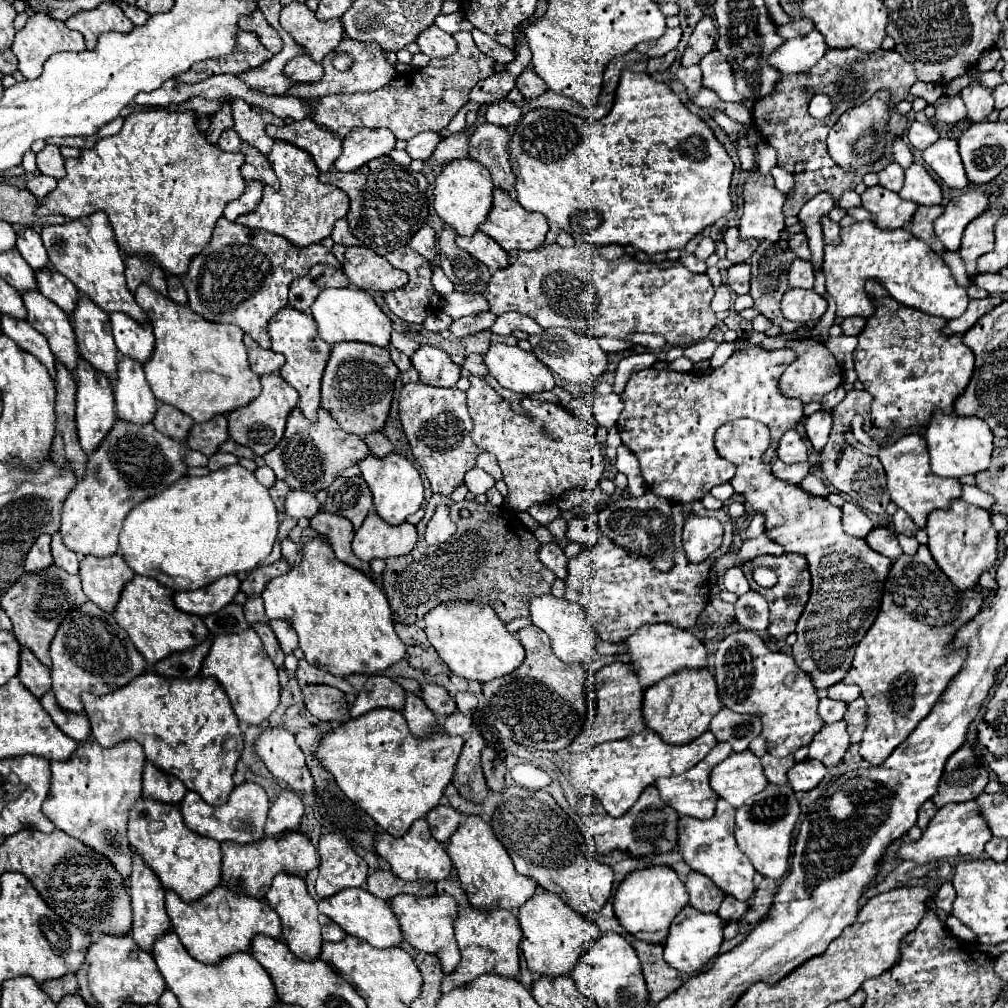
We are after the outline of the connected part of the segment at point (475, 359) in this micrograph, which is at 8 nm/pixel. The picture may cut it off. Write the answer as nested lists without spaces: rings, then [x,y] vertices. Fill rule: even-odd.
[[[469,354],[465,358],[465,362],[461,364],[461,368],[469,370],[473,376],[485,376],[487,374],[487,366],[483,362],[483,356],[479,356],[479,354]]]

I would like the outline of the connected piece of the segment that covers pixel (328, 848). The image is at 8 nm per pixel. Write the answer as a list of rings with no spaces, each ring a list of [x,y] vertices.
[[[325,834],[319,840],[319,856],[321,856],[321,864],[319,864],[319,876],[317,876],[317,884],[315,890],[319,894],[319,898],[329,898],[333,894],[337,894],[343,888],[359,888],[365,884],[367,880],[367,862],[355,854],[355,850],[349,846],[349,842],[345,840],[343,834]]]

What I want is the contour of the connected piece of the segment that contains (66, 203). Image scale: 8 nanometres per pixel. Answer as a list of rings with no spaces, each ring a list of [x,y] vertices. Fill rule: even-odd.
[[[149,108],[129,116],[119,134],[99,140],[91,150],[83,148],[79,158],[65,160],[67,176],[41,200],[37,214],[47,216],[59,212],[75,220],[103,210],[107,212],[117,244],[125,254],[141,254],[157,260],[159,266],[171,274],[185,274],[191,256],[201,254],[209,244],[225,204],[239,198],[245,188],[245,180],[239,174],[245,156],[241,152],[225,152],[207,142],[205,132],[197,128],[197,120],[199,118],[189,114],[189,110],[171,112],[165,108]]]

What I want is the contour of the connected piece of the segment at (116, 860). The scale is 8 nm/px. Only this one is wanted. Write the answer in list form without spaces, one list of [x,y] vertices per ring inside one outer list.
[[[89,738],[77,746],[69,760],[51,762],[51,788],[43,802],[43,814],[55,824],[55,828],[105,854],[123,878],[129,878],[131,874],[127,810],[141,796],[143,762],[143,748],[135,740],[103,748]]]

